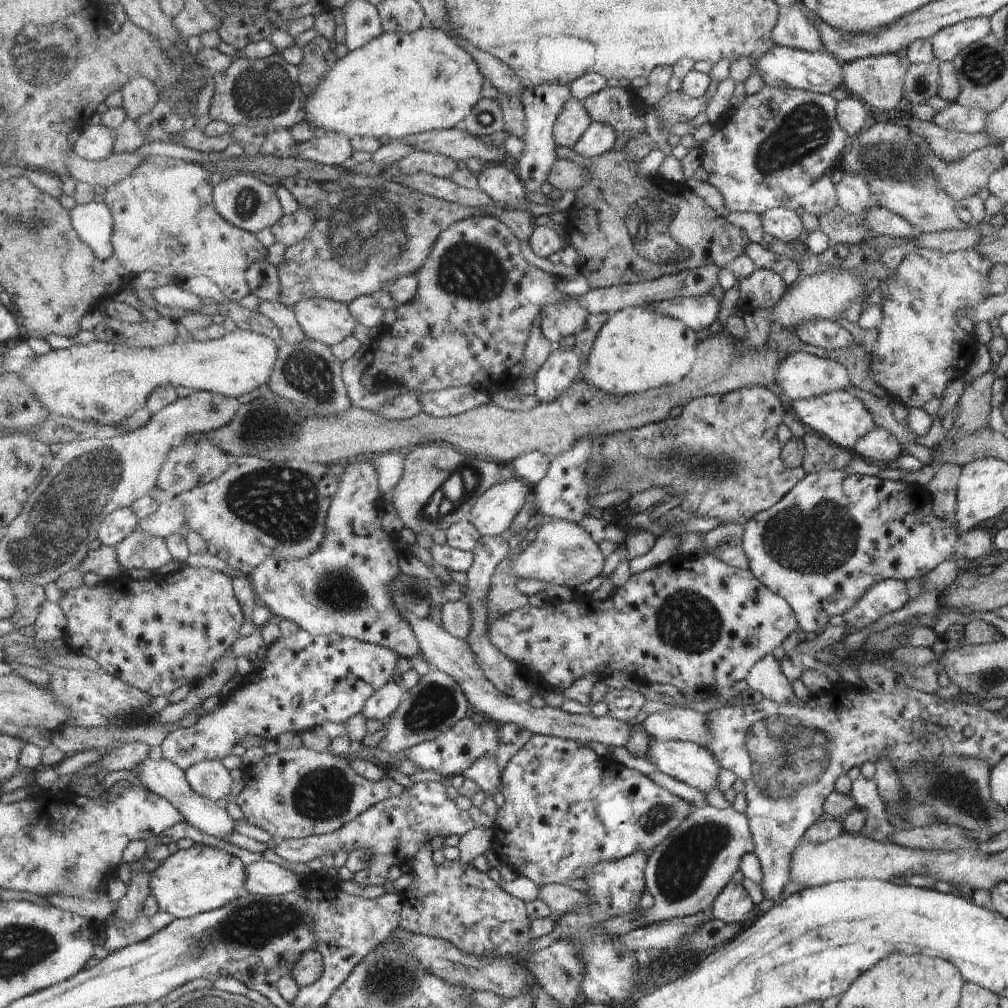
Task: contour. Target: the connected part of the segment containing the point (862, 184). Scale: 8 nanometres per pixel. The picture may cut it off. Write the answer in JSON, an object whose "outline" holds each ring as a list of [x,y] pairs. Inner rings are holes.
{"outline":[[[842,172],[841,180],[834,184],[837,206],[847,214],[861,214],[865,208],[873,203],[873,196],[869,192],[867,182],[856,174]]]}

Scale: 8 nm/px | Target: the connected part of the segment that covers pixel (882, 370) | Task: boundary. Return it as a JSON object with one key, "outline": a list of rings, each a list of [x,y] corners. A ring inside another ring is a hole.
{"outline":[[[916,248],[905,255],[891,278],[876,281],[874,295],[877,297],[876,303],[880,307],[883,320],[877,340],[866,353],[867,372],[873,384],[883,388],[890,399],[906,407],[921,410],[927,400],[941,396],[947,382],[957,380],[971,364],[972,350],[975,350],[978,342],[972,334],[965,334],[959,325],[955,324],[955,312],[961,308],[973,308],[988,297],[985,282],[991,266],[992,262],[985,256],[971,249],[944,253]]]}

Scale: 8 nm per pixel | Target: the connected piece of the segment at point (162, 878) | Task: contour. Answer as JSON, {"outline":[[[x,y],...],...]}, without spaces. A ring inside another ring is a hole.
{"outline":[[[199,843],[188,849],[179,849],[161,861],[161,865],[150,873],[151,894],[157,898],[160,910],[168,912],[175,919],[191,918],[223,908],[229,902],[250,893],[245,884],[247,867],[241,858],[221,848]]]}

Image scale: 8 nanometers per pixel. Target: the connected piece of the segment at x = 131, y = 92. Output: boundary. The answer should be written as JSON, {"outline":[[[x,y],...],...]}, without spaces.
{"outline":[[[135,76],[122,88],[122,107],[126,115],[137,122],[149,114],[160,99],[159,88],[145,76]]]}

